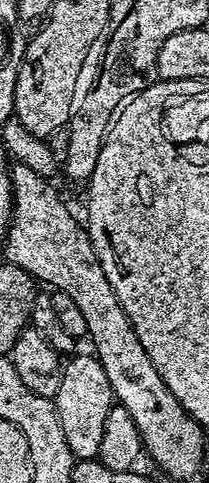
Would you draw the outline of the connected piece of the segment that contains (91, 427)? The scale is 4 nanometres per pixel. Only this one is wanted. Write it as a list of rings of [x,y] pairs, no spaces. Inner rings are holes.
[[[75,354],[70,357],[71,360],[62,365],[61,384],[54,397],[59,427],[57,429],[61,434],[65,434],[65,442],[69,442],[69,450],[75,455],[76,461],[96,459],[101,450],[101,434],[105,434],[105,418],[113,406],[113,397],[109,378],[105,378],[105,370],[101,362],[93,354],[79,356]]]

